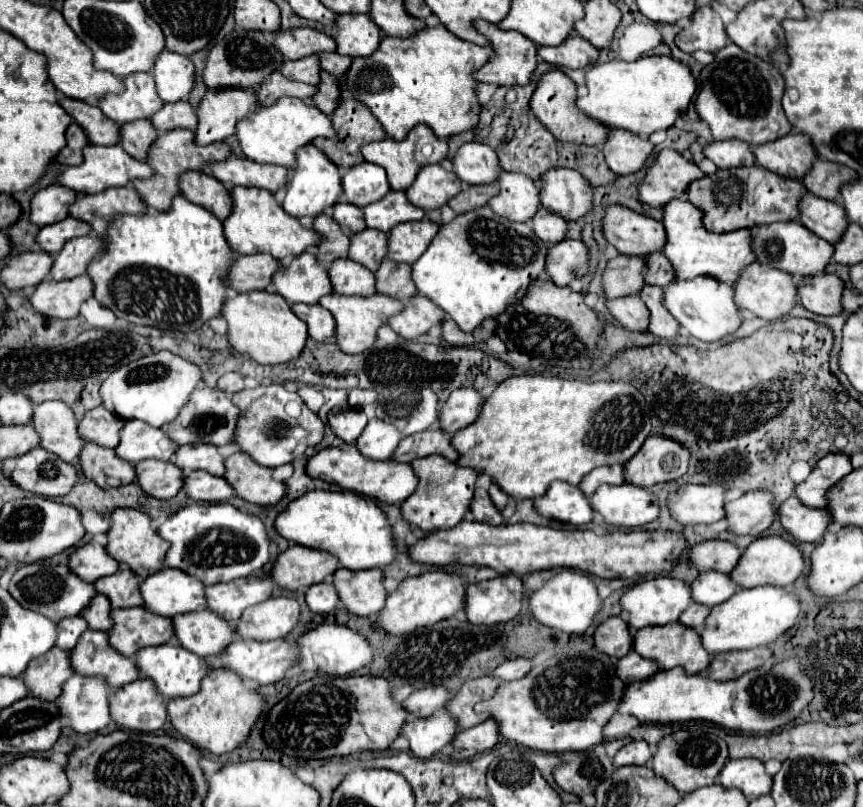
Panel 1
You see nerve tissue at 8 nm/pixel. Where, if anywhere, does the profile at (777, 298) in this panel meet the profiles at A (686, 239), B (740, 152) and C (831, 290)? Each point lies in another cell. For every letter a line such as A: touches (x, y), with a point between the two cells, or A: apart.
A: touches (741, 270)
B: apart
C: touches (796, 290)

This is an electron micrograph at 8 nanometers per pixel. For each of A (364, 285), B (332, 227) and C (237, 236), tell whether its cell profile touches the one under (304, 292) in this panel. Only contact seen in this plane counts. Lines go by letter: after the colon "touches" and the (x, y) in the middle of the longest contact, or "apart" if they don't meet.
A: touches (329, 280)
B: touches (319, 263)
C: touches (293, 257)

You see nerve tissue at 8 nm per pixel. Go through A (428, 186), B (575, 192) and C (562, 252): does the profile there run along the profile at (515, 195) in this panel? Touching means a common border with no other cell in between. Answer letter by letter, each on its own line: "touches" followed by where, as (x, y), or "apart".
A: apart
B: touches (539, 194)
C: apart

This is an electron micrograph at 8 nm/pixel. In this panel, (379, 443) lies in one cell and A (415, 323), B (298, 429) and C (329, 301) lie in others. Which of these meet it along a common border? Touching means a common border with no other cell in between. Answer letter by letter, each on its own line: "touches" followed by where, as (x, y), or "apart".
A: apart
B: apart
C: apart

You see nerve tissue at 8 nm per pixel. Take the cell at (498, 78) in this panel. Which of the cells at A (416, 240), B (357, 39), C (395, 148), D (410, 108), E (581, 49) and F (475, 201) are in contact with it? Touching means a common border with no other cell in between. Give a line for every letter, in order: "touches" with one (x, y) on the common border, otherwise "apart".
A: apart
B: apart
C: apart
D: touches (483, 65)
E: touches (536, 54)
F: apart

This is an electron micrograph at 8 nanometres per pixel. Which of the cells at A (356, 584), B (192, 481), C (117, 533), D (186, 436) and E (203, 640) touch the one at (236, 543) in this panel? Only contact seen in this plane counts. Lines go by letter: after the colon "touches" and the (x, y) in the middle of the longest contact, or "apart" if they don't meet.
A: apart
B: touches (212, 503)
C: touches (167, 549)
D: apart
E: apart

